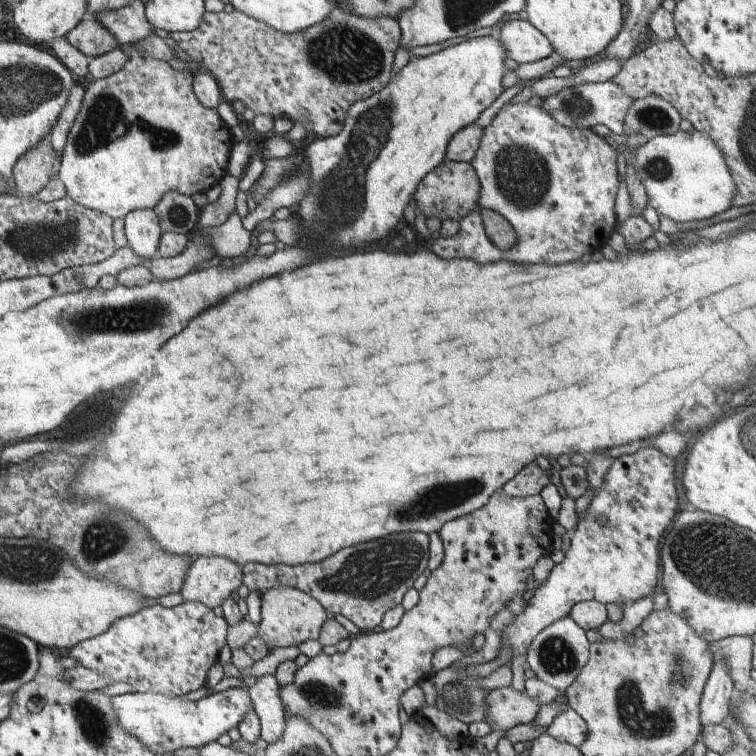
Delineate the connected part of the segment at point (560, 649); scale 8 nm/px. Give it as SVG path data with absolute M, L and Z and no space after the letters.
M569 616L564 617L548 625L534 638L527 652L528 666L540 680L566 694L567 688L576 680L582 667L588 662L589 645L585 630L582 630Z

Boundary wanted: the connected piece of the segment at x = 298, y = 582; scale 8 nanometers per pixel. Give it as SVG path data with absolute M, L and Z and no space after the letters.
M392 533L339 550L317 563L290 566L248 563L242 566L243 583L260 596L278 587L300 589L312 595L328 612L348 618L361 632L372 632L380 626L384 612L402 602L406 591L430 565L430 540L430 535L424 533Z

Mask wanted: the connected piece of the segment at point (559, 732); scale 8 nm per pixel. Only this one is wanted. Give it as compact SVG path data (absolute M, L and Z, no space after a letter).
M566 707L556 715L556 718L546 727L551 734L560 742L579 747L587 740L587 722L574 709Z

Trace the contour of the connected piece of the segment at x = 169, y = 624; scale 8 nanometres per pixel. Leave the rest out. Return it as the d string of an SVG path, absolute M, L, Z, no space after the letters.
M184 601L170 608L150 605L119 618L106 632L79 642L70 652L80 665L103 675L108 684L124 682L136 693L175 697L204 686L208 670L226 644L226 621L200 601Z

